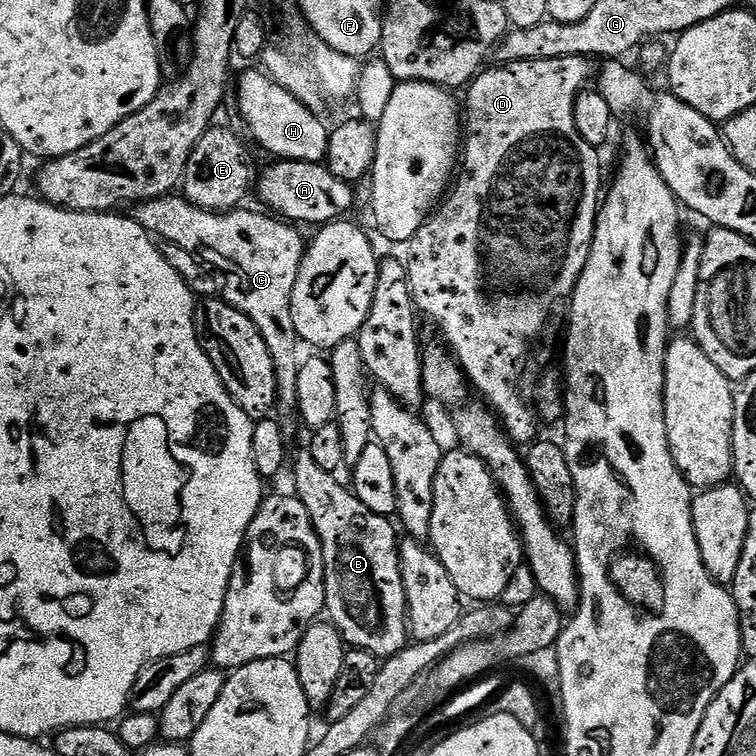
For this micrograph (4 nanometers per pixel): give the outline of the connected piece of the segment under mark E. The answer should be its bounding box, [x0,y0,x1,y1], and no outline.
[182,126,254,212]

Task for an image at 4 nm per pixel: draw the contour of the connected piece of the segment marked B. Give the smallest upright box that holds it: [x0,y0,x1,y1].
[294,450,410,658]

